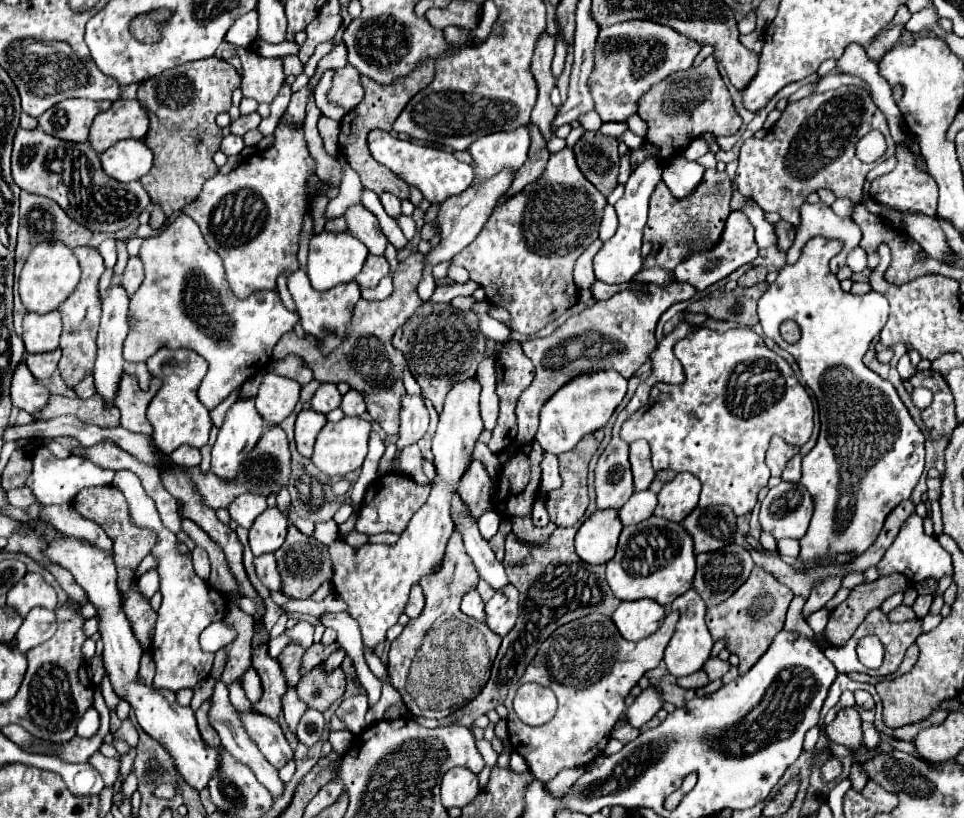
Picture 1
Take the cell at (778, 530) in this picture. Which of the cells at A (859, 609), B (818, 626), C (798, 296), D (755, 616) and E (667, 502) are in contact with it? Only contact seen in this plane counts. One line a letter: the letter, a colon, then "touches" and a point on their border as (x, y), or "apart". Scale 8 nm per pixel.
A: apart
B: apart
C: touches (813, 508)
D: apart
E: apart

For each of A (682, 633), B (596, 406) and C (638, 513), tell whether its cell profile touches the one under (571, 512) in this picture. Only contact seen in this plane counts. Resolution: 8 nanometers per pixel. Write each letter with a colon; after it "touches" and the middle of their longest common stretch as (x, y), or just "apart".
A: apart
B: touches (575, 445)
C: apart

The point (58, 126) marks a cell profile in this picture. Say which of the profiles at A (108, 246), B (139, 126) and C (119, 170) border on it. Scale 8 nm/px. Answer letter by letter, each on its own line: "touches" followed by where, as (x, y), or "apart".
A: apart
B: touches (94, 118)
C: apart

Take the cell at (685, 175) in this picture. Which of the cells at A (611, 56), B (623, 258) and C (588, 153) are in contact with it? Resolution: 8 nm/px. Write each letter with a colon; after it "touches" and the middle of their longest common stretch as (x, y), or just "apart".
A: apart
B: touches (661, 172)
C: apart

